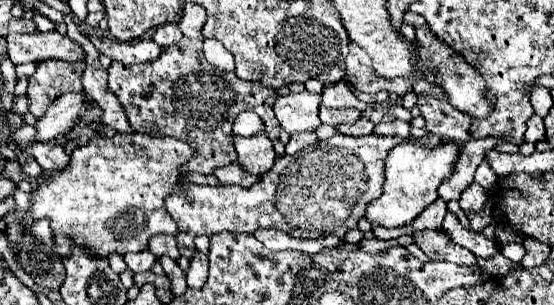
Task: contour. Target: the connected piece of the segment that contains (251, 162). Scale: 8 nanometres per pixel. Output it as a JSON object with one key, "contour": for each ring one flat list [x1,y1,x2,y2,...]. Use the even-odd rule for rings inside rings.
{"contour":[[257,133,253,137,237,137,233,135,233,147,237,151,237,163,251,175,261,177,275,163,275,149,271,139,265,133]]}

